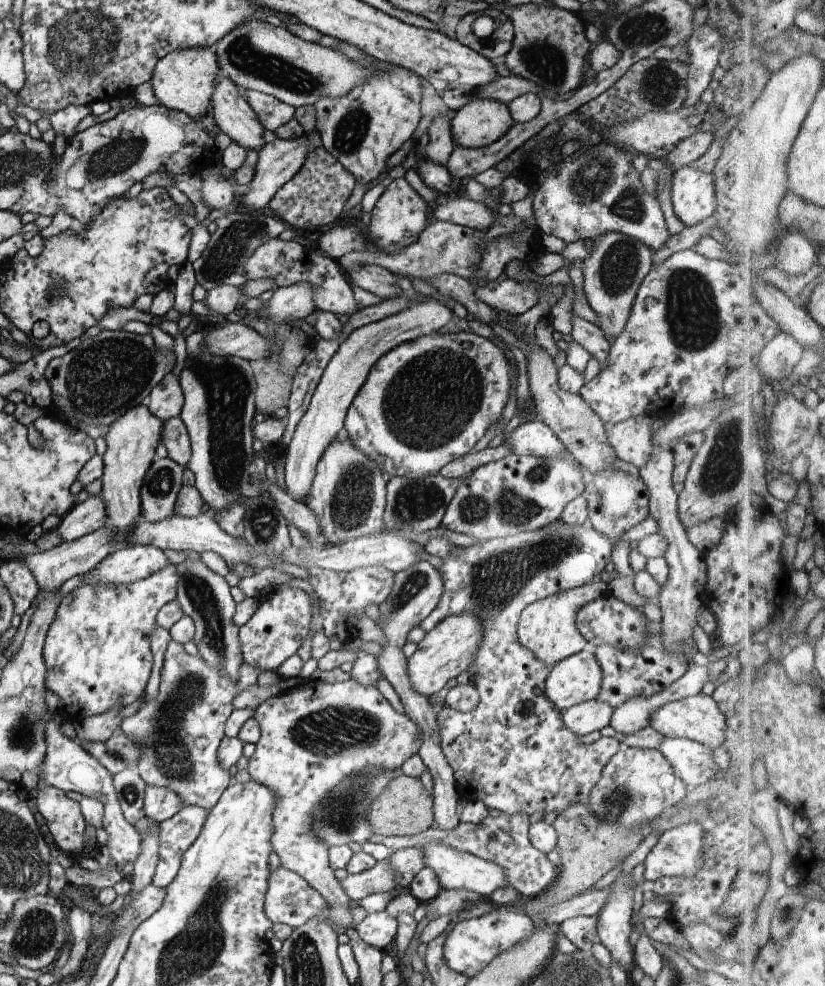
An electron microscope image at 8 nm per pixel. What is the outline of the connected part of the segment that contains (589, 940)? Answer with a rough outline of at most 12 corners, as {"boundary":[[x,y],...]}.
{"boundary":[[567,918],[559,930],[586,954],[599,940],[597,918]]}

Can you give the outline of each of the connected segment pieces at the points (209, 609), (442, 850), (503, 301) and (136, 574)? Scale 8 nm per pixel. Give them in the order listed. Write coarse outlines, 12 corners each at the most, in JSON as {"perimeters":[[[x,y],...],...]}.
{"perimeters":[[[202,561],[181,563],[176,601],[193,642],[220,676],[238,681],[236,602]],[[444,845],[420,848],[443,888],[489,898],[504,867]],[[509,278],[475,287],[479,301],[521,315],[540,300],[536,284]],[[132,545],[86,571],[86,585],[130,584],[168,563],[162,549]]]}

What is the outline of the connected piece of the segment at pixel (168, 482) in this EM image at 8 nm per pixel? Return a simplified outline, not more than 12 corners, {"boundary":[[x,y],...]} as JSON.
{"boundary":[[156,457],[140,488],[141,516],[175,514],[183,466]]}

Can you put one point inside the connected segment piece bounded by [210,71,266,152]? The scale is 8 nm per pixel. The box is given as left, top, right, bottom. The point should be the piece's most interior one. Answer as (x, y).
(234, 116)

